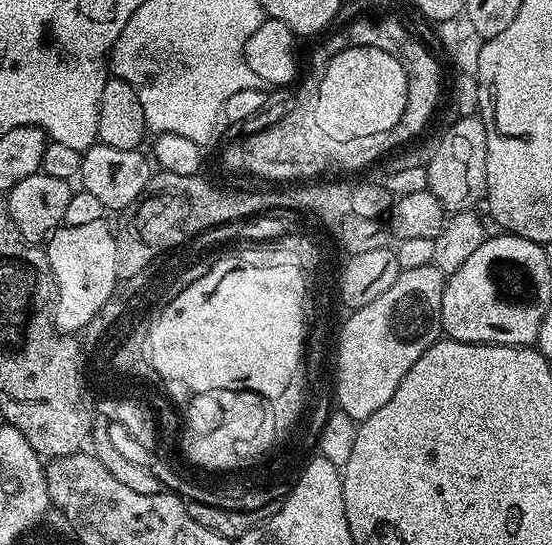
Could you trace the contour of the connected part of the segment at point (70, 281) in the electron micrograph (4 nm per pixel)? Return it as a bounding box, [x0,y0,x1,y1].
[45,219,121,328]

